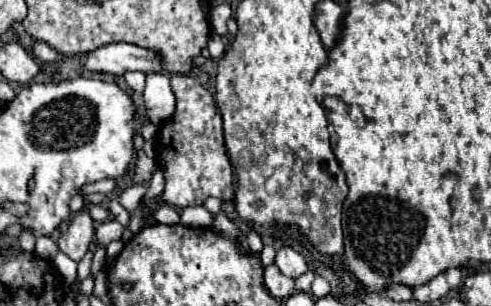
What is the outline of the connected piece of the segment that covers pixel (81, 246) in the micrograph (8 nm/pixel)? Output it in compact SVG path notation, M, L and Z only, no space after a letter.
M81 210L71 218L69 226L61 232L61 238L57 240L59 250L63 254L67 254L71 260L79 262L85 256L85 252L89 250L93 234L95 234L93 220L87 214L87 210Z

